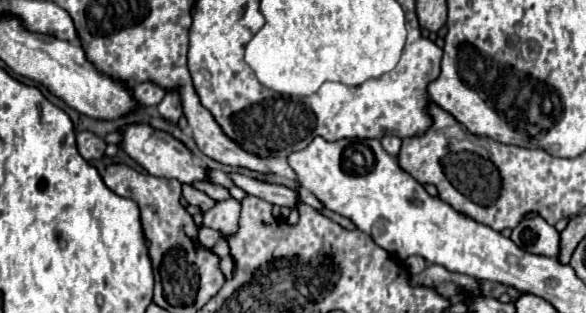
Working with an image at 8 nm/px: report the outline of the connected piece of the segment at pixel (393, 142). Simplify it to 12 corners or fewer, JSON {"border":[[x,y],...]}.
{"border":[[386,135],[380,143],[392,157],[402,145],[400,137]]}

